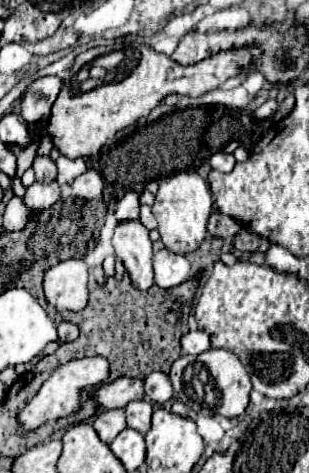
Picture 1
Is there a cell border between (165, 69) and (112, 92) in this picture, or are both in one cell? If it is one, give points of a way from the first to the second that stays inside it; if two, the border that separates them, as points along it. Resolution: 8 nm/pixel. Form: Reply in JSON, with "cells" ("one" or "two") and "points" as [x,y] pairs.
{"cells":"one","points":[[143,92]]}

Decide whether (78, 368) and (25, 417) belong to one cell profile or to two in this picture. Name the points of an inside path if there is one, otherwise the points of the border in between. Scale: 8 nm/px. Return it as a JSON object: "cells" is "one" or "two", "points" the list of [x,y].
{"cells":"one","points":[[28,417]]}

